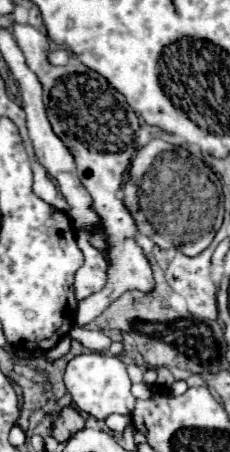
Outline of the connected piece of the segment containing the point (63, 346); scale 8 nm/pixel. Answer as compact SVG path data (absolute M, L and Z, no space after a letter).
M64 336L50 352L46 352L46 358L48 358L48 360L56 360L56 358L64 356L68 350L70 350L70 336Z

